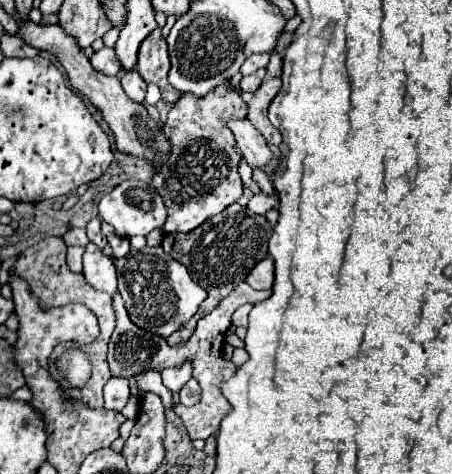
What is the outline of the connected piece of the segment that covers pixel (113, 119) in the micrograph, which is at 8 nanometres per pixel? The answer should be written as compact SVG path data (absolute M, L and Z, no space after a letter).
M21 17L17 19L19 23L19 37L33 45L33 47L39 47L43 51L49 51L53 55L57 55L57 61L67 69L67 75L71 79L71 85L75 89L79 89L85 97L91 99L91 103L103 111L103 117L109 125L109 129L113 131L115 135L115 145L119 151L123 153L129 153L129 155L139 155L139 157L145 157L149 159L151 165L161 165L167 155L169 155L169 143L163 135L163 131L157 127L157 123L149 117L147 109L141 105L141 103L135 103L131 101L123 87L121 87L121 81L119 77L107 77L103 73L99 73L97 69L93 69L89 57L83 53L83 49L79 47L79 43L65 33L65 29L55 23L55 25L41 25L41 23L33 23L29 17Z

